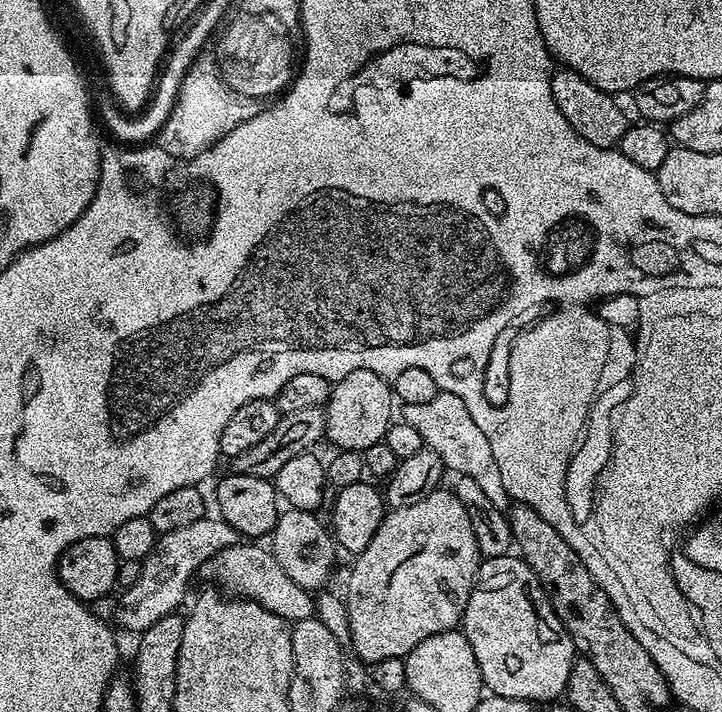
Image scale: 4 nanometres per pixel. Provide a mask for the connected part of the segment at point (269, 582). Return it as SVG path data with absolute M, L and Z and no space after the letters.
M238 542L226 550L222 550L214 558L205 562L200 576L203 580L212 580L228 588L233 595L241 599L253 600L271 613L278 614L293 624L303 619L315 617L315 597L298 586L283 570L271 549L254 546L252 542Z

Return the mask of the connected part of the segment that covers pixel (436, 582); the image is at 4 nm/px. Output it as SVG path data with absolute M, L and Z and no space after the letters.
M437 490L426 494L426 498L422 498L422 502L414 502L414 506L391 509L378 526L378 534L374 534L374 538L370 538L370 546L366 546L366 550L359 552L353 560L356 561L353 562L352 573L348 576L348 596L346 595L350 638L352 639L350 648L354 656L363 660L368 666L382 662L386 658L408 656L410 650L414 650L414 646L418 646L418 642L426 642L426 638L430 638L434 634L453 631L464 619L466 602L470 602L472 587L476 584L476 576L480 573L482 563L478 542L474 538L474 530L470 526L470 514L466 514L466 506L462 506L462 502L458 502L458 498L450 490Z

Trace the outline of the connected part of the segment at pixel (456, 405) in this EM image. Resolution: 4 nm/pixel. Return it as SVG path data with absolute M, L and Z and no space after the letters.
M441 392L430 402L422 402L421 405L403 404L400 411L401 421L413 426L418 434L421 434L425 447L434 450L442 458L445 469L468 474L500 512L505 513L510 509L512 499L506 494L506 486L503 485L502 474L499 473L498 462L495 461L490 442L487 441L486 434L475 425L474 418L462 398L449 392Z

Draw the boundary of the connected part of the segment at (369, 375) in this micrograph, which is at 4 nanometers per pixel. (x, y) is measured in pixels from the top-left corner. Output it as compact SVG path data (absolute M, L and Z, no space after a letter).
M354 370L346 374L346 378L332 384L332 393L323 407L327 443L332 443L331 447L336 450L363 453L370 446L381 443L386 430L394 423L392 404L392 385L385 377L374 374L374 370Z

